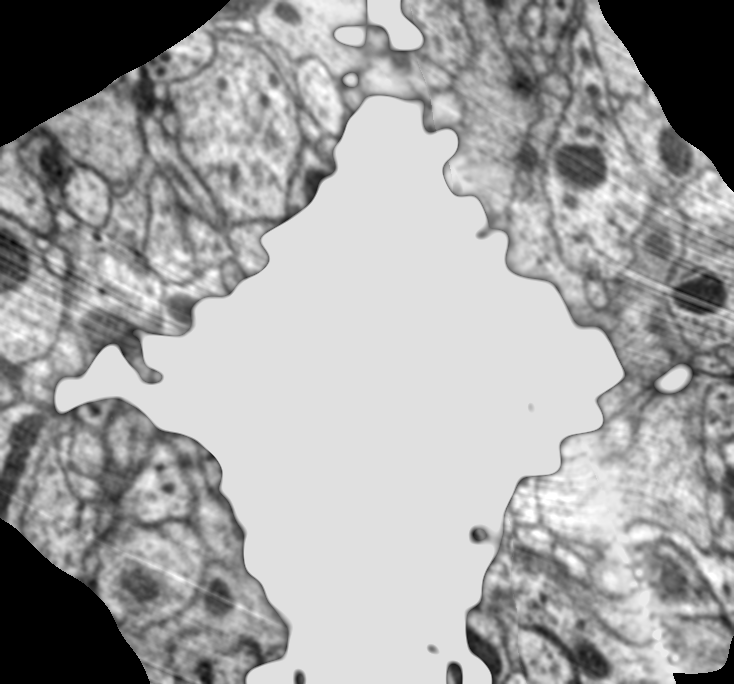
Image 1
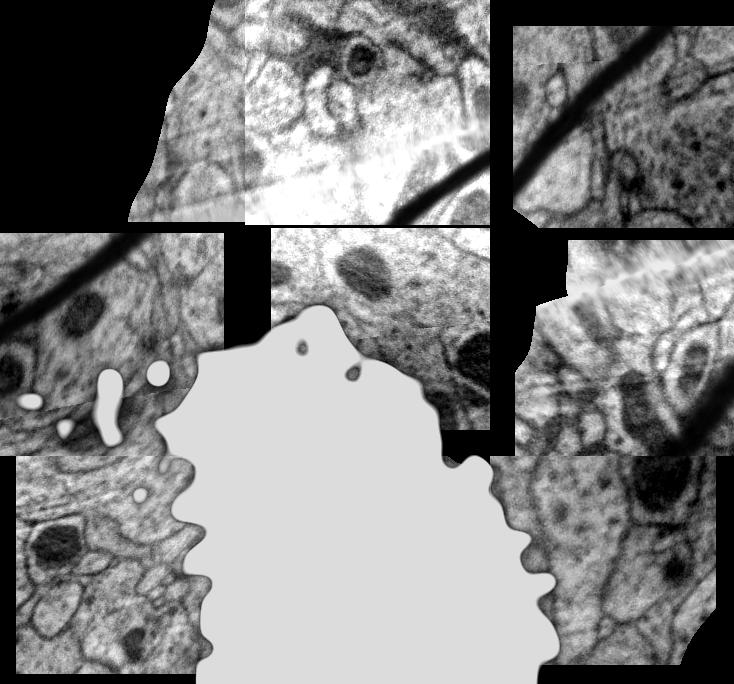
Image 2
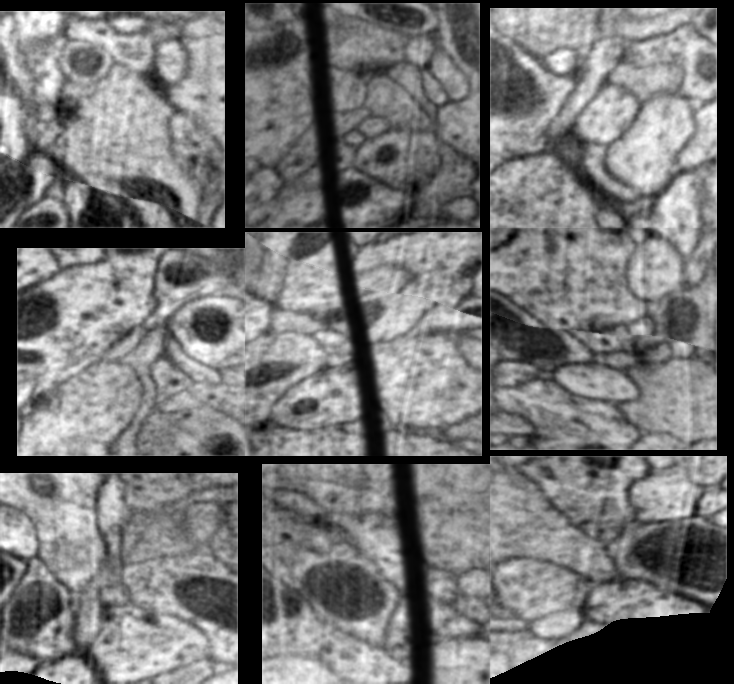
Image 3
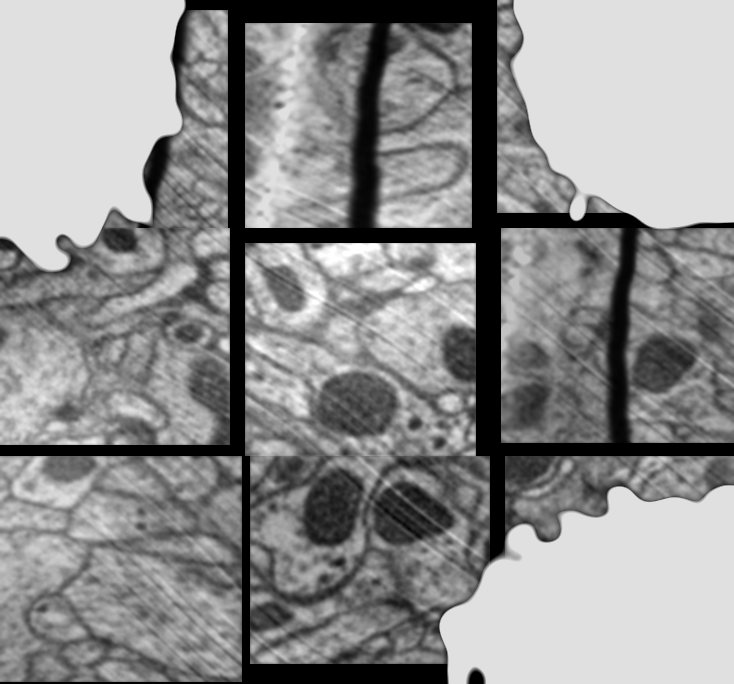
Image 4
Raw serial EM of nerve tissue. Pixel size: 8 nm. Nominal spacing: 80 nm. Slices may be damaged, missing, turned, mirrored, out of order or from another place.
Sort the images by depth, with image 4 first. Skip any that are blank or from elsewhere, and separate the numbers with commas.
4, 1, 2, 3

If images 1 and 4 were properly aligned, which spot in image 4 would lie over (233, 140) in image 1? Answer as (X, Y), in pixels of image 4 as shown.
(158, 598)

